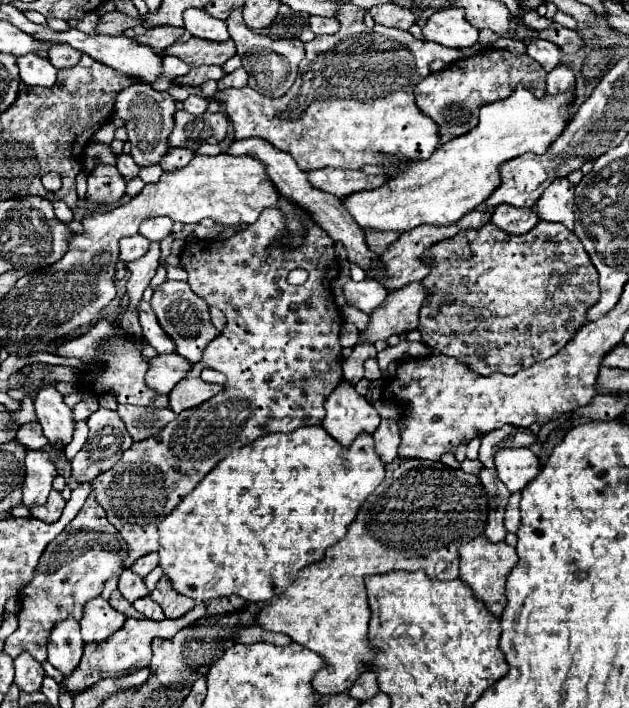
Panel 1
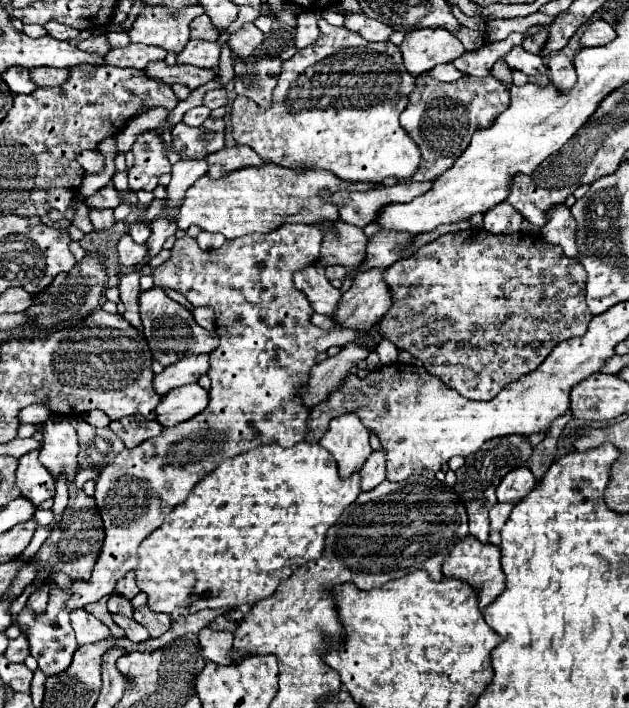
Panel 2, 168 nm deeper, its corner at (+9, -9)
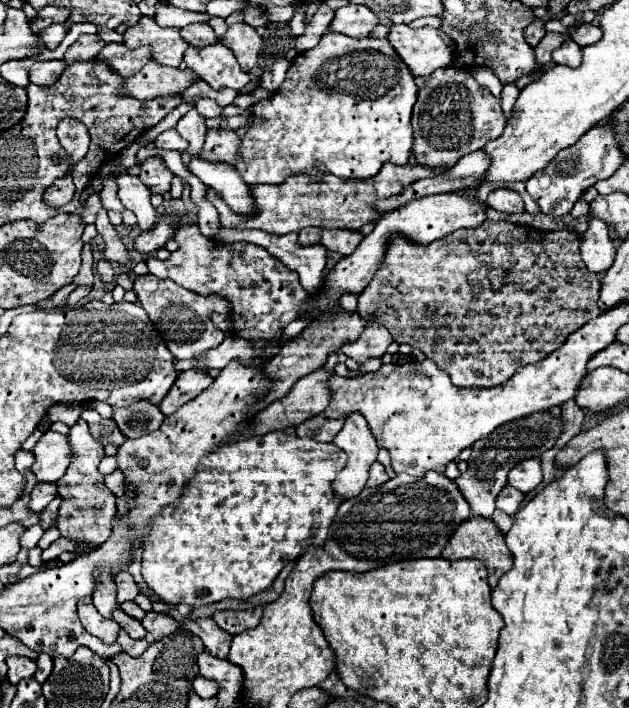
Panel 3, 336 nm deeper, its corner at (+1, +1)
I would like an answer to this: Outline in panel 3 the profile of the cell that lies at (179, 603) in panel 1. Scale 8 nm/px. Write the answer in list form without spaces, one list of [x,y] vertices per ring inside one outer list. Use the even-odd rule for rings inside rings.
[[[148,611],[142,625],[154,639],[172,635],[178,629],[178,621],[172,615],[164,615],[164,613],[156,613],[156,611]]]

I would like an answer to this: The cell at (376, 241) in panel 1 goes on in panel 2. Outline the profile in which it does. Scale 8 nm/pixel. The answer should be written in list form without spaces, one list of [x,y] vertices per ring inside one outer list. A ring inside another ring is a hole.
[[[344,221],[334,223],[334,231],[326,231],[320,249],[320,265],[342,265],[346,269],[358,267],[366,257],[368,237],[360,227]]]

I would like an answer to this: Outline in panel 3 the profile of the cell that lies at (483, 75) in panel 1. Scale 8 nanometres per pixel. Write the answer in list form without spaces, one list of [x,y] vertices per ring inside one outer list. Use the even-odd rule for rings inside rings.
[[[454,67],[436,69],[428,77],[416,77],[420,89],[412,111],[414,157],[430,169],[450,169],[460,157],[482,149],[490,137],[498,137],[506,125],[500,99],[476,83],[476,79]]]

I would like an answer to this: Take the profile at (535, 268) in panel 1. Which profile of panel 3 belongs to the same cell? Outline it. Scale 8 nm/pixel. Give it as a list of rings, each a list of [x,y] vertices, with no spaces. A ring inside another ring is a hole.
[[[486,221],[476,229],[458,229],[446,235],[444,239],[438,239],[430,245],[410,245],[410,241],[404,241],[404,237],[394,237],[390,249],[386,251],[386,261],[382,263],[382,269],[374,275],[370,285],[362,291],[358,297],[358,311],[362,315],[376,315],[378,321],[390,331],[392,339],[396,343],[408,343],[414,349],[420,349],[428,359],[432,359],[442,371],[446,371],[456,387],[496,387],[506,383],[516,369],[542,361],[546,355],[556,351],[570,333],[586,325],[590,319],[598,317],[602,311],[598,309],[598,293],[600,293],[600,281],[596,273],[590,273],[586,265],[582,263],[580,251],[580,237],[574,231],[540,231],[528,225],[516,225],[510,221]]]

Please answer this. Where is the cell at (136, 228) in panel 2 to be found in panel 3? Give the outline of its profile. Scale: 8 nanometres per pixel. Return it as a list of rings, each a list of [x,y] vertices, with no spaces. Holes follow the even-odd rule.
[[[122,175],[118,179],[118,197],[126,209],[130,209],[142,231],[150,231],[156,223],[156,209],[150,203],[152,191],[136,175]]]

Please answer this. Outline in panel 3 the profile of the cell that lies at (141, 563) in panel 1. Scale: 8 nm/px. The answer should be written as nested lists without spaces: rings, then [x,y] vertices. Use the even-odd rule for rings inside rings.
[[[122,571],[122,573],[118,573],[118,577],[114,579],[116,581],[116,585],[118,585],[118,603],[122,603],[122,601],[134,601],[136,597],[138,597],[138,585],[136,585],[136,581],[134,581],[134,577],[130,575],[130,571]]]

